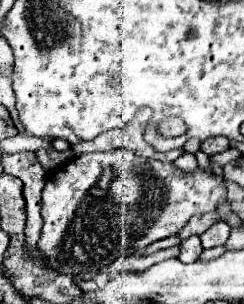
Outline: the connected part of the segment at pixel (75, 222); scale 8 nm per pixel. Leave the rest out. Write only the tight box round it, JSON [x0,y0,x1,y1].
[38,150,226,276]

